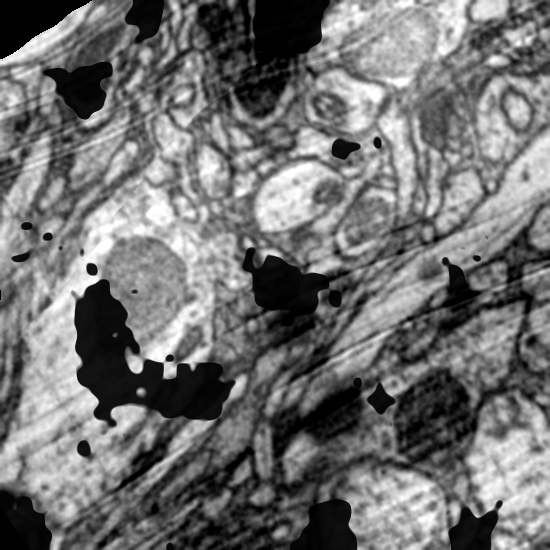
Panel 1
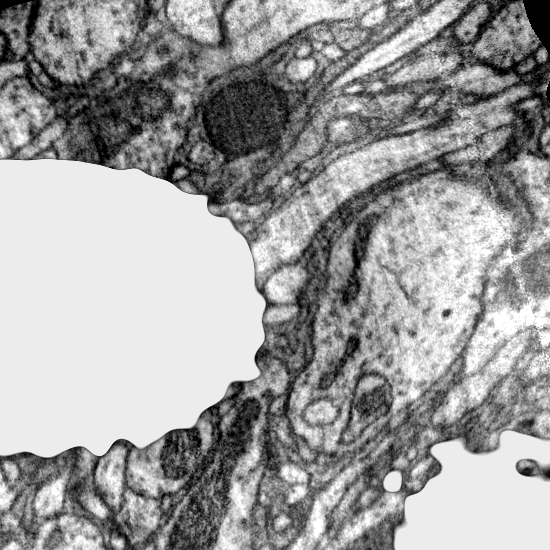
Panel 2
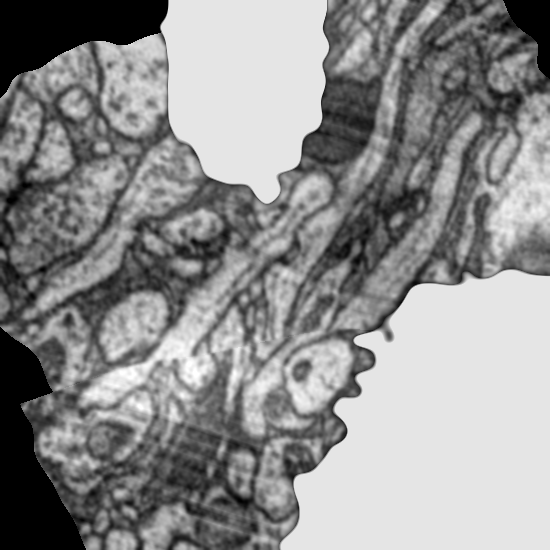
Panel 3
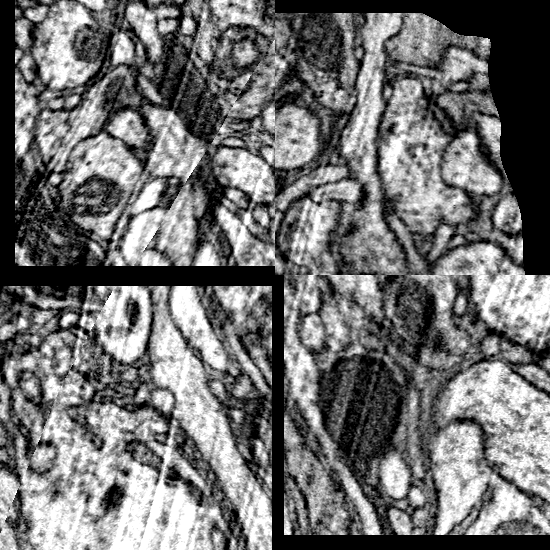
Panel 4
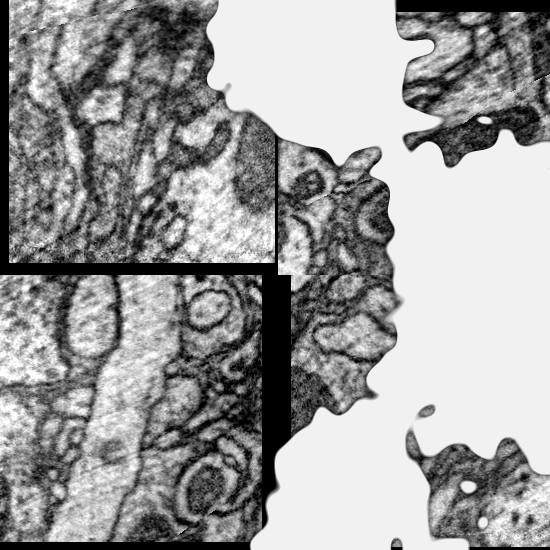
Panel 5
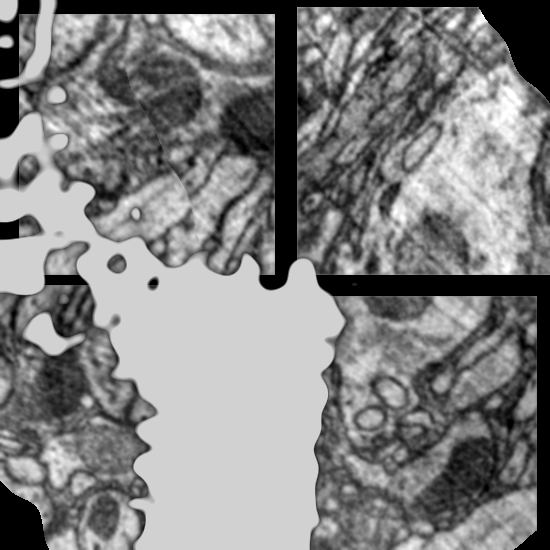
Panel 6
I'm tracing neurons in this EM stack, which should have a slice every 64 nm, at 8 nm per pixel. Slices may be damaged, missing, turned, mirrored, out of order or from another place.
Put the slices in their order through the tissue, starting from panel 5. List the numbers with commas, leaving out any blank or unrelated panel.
5, 1, 6, 3, 4, 2

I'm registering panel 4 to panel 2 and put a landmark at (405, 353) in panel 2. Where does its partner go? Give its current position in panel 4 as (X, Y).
(65, 500)

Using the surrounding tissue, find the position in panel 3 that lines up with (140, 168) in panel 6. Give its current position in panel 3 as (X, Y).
(234, 217)

